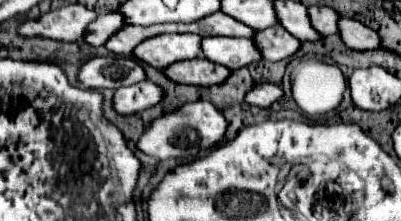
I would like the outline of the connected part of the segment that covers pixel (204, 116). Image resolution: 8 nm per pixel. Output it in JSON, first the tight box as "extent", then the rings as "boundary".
{"extent":[137,101,227,159],"boundary":[[[195,101],[195,103],[185,103],[177,111],[165,113],[149,123],[145,133],[137,141],[137,149],[141,149],[145,155],[151,155],[155,159],[169,159],[169,157],[197,157],[199,151],[207,151],[215,143],[223,139],[227,131],[227,121],[225,117],[215,109],[213,103],[209,101]]]}

